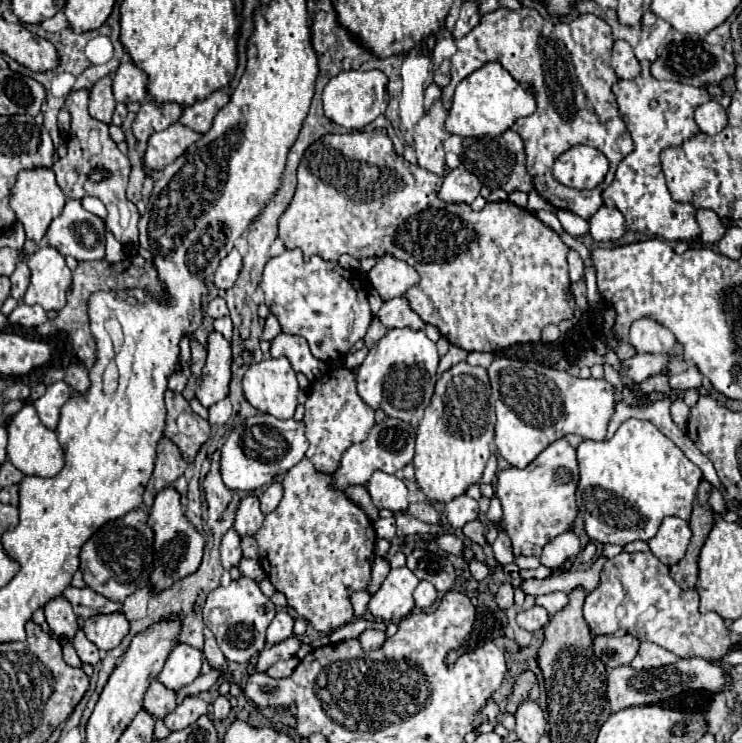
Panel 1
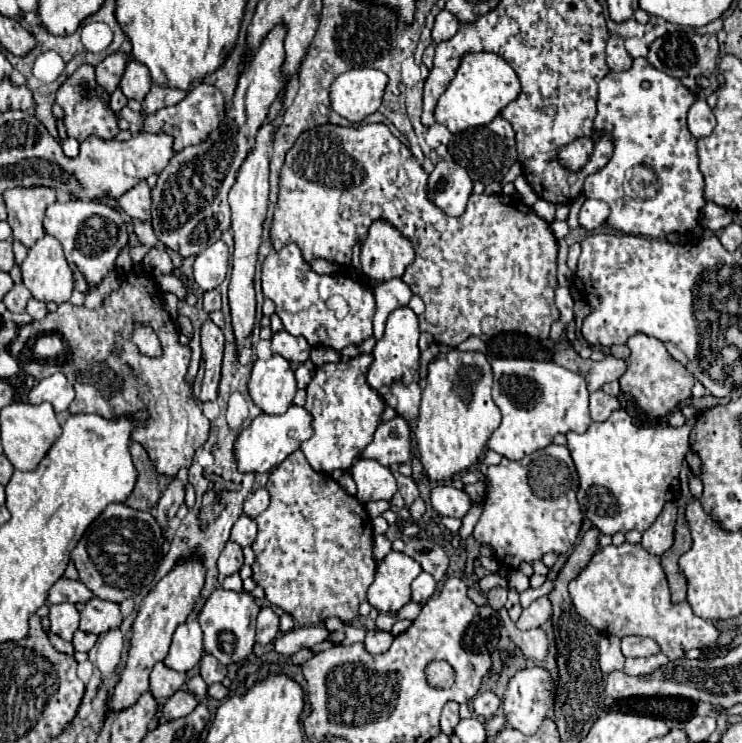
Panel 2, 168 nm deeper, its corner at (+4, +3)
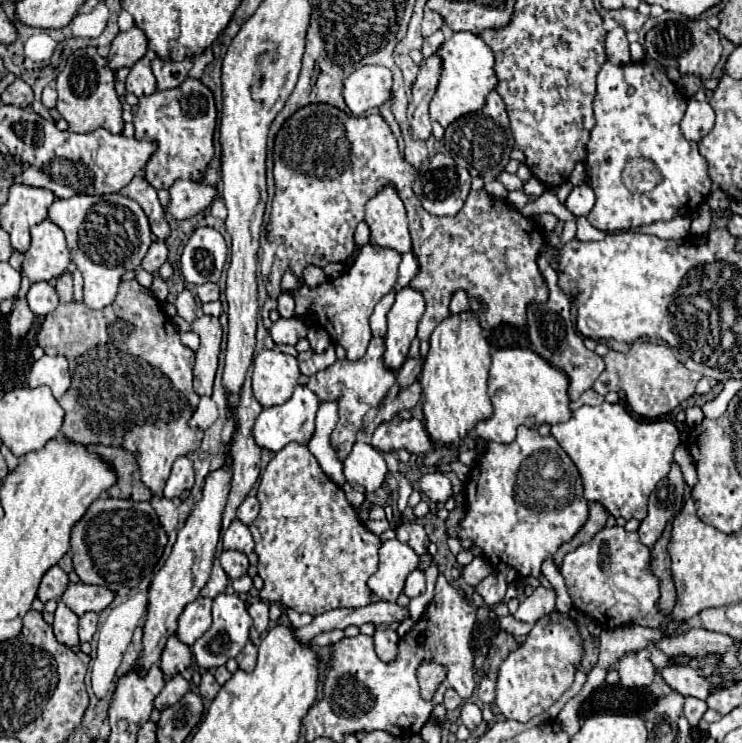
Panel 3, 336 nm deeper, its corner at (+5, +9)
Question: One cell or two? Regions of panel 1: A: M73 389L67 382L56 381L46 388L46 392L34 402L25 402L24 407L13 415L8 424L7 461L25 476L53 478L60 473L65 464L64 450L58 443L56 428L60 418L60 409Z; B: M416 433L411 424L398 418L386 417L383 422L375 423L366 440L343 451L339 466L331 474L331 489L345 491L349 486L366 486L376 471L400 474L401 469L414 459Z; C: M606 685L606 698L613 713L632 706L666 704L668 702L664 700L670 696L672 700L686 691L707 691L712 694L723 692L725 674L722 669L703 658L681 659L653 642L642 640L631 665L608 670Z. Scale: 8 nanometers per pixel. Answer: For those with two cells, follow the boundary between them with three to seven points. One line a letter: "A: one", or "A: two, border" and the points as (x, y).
A: two, border (32, 402), (41, 423), (47, 429), (54, 431)
B: one
C: two, border (680, 659), (674, 663), (647, 669), (636, 669), (630, 665)

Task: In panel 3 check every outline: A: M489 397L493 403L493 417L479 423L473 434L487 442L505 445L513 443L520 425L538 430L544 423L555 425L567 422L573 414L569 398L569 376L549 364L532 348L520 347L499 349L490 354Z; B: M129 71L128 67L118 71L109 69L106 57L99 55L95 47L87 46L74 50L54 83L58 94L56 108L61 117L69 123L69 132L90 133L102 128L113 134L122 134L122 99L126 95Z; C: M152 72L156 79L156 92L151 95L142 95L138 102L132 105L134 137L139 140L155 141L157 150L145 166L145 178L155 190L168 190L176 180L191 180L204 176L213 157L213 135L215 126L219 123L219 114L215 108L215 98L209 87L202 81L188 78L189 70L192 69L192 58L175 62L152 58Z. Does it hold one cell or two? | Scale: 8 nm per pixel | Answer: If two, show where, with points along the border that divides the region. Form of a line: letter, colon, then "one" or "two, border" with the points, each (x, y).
A: one
B: two, border (114, 71), (114, 91), (121, 99)
C: two, border (188, 78), (185, 78), (173, 88), (156, 91)

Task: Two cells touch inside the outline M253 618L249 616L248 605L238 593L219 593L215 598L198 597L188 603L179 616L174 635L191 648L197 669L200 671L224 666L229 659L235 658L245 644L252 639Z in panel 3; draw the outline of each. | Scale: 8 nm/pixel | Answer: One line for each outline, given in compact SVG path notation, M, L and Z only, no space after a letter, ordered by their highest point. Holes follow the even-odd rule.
M219 593L212 599L212 622L209 629L191 646L197 669L200 671L224 666L229 659L235 658L245 644L252 639L253 618L249 616L248 605L238 593Z
M198 597L192 603L188 603L179 616L177 630L174 635L191 648L194 641L208 631L212 622L212 599L210 597Z

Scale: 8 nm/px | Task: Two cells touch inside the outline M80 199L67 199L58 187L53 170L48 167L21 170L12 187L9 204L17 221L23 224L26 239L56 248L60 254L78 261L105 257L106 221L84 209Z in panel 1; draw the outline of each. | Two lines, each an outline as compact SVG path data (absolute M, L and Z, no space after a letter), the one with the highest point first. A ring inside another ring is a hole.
M48 167L21 170L17 174L9 198L9 204L16 214L17 221L23 224L26 239L32 239L39 244L44 244L48 226L54 218L62 214L66 201L66 196L56 183L53 170Z
M67 199L62 214L54 218L48 226L44 242L56 248L64 257L73 256L78 261L99 260L105 257L106 221L85 210L80 201L80 199Z

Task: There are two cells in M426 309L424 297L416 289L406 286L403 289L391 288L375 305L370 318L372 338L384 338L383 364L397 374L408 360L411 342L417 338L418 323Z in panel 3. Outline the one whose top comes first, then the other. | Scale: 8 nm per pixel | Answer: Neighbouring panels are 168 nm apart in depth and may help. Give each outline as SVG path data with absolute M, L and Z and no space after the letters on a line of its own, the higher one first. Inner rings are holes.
M396 288L395 302L386 316L383 364L397 374L408 360L411 342L417 338L418 323L426 309L424 297L416 289Z
M391 288L391 291L387 292L379 303L375 305L374 311L370 318L370 328L372 332L372 338L385 338L387 333L386 316L389 312L389 308L395 302L396 288Z

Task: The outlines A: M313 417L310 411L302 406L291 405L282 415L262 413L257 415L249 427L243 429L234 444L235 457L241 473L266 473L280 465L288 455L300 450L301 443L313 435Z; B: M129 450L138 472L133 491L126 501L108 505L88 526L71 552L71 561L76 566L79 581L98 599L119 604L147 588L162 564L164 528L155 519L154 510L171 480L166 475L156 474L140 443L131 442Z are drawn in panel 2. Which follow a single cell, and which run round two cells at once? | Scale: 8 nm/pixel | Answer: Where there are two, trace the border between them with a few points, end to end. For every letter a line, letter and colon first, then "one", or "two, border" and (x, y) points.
A: one
B: two, border (123, 502), (133, 508), (153, 512)

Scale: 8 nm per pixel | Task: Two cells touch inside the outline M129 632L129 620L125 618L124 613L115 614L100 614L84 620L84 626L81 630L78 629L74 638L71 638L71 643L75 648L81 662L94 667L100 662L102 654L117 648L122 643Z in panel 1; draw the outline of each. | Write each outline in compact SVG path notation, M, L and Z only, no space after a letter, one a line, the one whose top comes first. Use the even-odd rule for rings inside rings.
M124 613L100 614L84 620L81 630L102 654L117 648L129 632L129 620Z
M78 629L78 632L76 632L76 635L74 635L74 638L71 638L71 640L71 643L83 664L89 664L94 667L100 662L102 657L101 650L86 638L85 633L82 630Z

